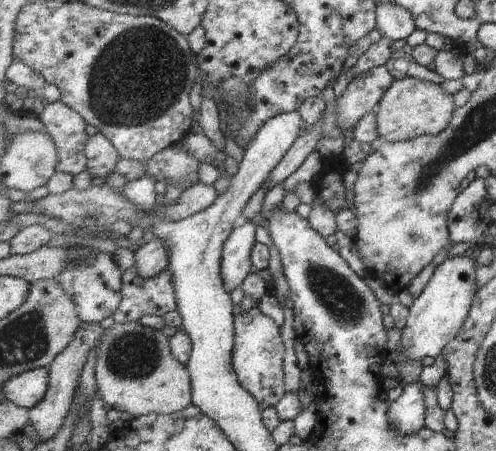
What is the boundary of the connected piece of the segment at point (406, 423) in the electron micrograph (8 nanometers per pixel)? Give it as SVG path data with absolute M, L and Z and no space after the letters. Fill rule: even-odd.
M421 382L404 385L403 394L389 404L389 421L401 434L417 434L426 427L426 400Z

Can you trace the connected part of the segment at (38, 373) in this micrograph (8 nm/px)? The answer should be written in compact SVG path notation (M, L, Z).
M37 368L7 380L1 391L4 397L23 408L33 408L41 403L50 387L50 369Z

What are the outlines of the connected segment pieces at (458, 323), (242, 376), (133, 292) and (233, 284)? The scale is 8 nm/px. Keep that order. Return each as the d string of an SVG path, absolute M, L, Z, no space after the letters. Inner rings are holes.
M465 252L459 256L446 258L434 269L422 293L413 300L407 326L402 330L401 352L407 356L407 360L420 361L427 356L436 359L443 354L447 344L455 340L462 331L469 318L471 306L478 298L475 263L474 253Z
M253 306L241 311L235 319L234 367L239 382L250 392L259 404L276 407L286 395L285 346L281 338L281 327L275 320Z
M128 263L122 272L123 280L123 298L119 304L119 310L113 314L112 319L114 325L127 324L129 322L138 322L142 316L155 315L162 317L167 312L177 310L177 294L175 284L173 282L173 274L169 270L163 270L159 276L155 278L143 278L137 270L135 263Z
M247 222L236 226L226 240L222 256L222 275L227 290L240 287L253 270L251 252L257 243L257 225Z

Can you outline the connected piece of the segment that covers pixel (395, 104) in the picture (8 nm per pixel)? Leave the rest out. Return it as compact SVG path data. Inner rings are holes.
M413 76L395 80L375 108L380 137L391 142L405 142L423 135L441 134L451 126L455 109L453 94L441 88L441 84L417 80Z

